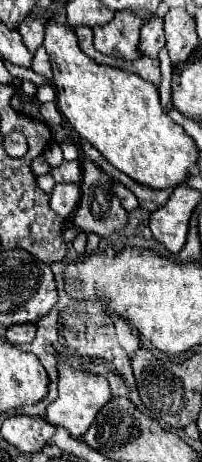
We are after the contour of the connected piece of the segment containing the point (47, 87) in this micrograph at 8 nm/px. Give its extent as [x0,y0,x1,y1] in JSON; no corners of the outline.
[37,83,56,104]

